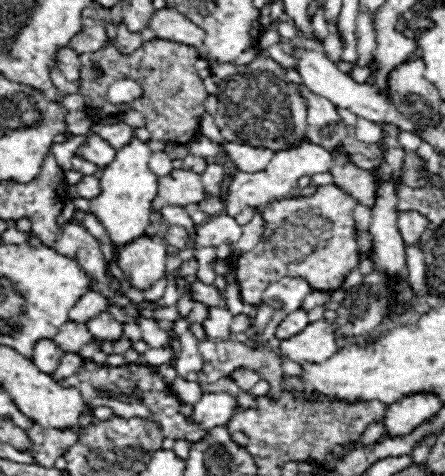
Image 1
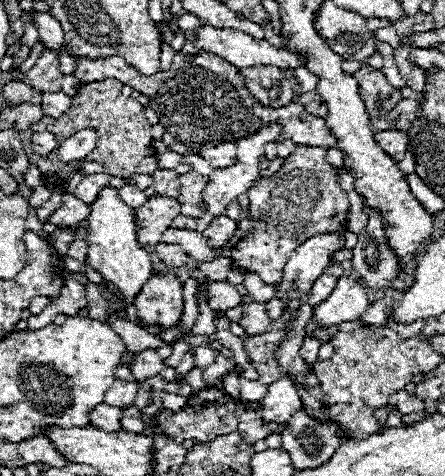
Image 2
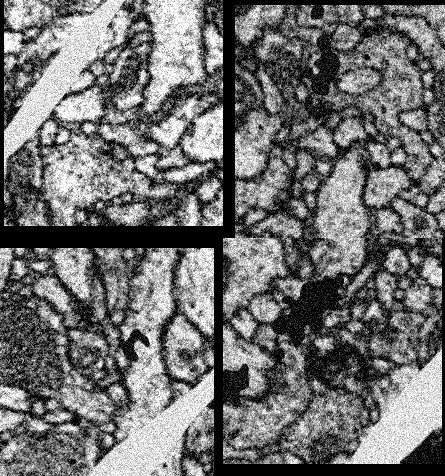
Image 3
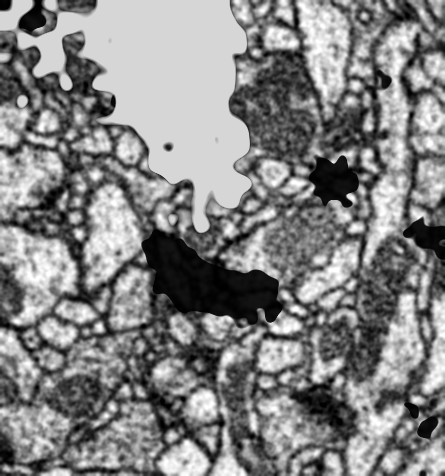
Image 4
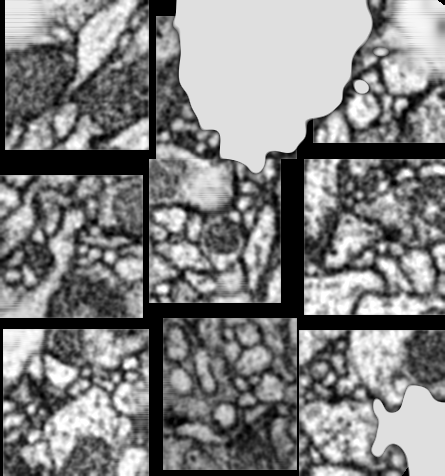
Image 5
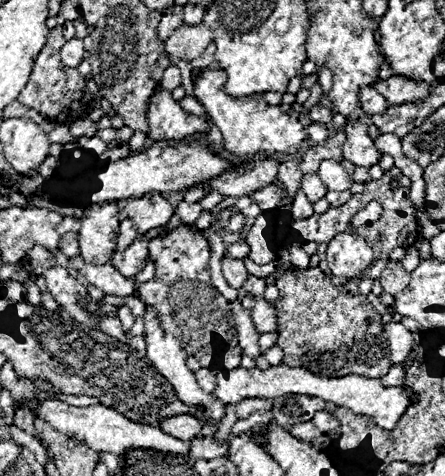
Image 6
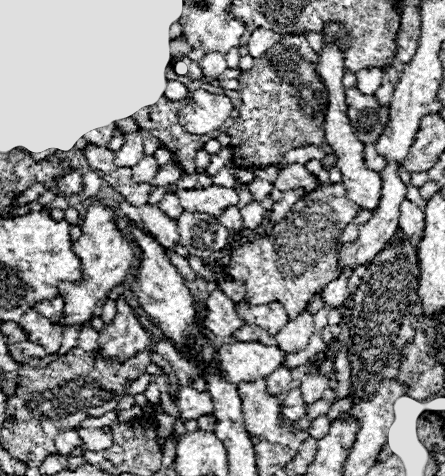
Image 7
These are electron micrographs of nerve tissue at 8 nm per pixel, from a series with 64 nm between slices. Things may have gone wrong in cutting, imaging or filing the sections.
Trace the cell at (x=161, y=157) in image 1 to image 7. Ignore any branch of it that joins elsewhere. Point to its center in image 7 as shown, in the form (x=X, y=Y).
(x=147, y=170)

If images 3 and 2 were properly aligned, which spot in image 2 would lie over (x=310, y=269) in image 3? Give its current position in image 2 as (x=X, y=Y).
(x=143, y=339)

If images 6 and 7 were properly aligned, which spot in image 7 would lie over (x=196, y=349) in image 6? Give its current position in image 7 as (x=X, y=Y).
(x=336, y=229)

